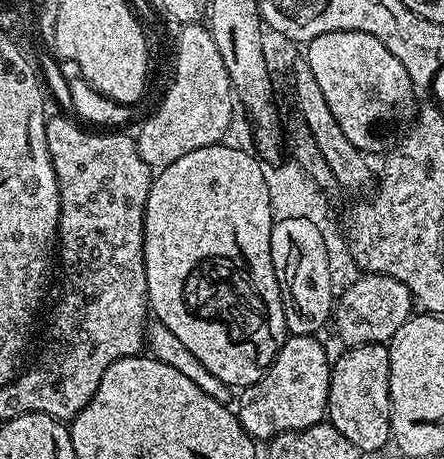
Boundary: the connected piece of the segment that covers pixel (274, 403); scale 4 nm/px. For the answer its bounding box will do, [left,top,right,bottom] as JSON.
[237,336,332,443]

